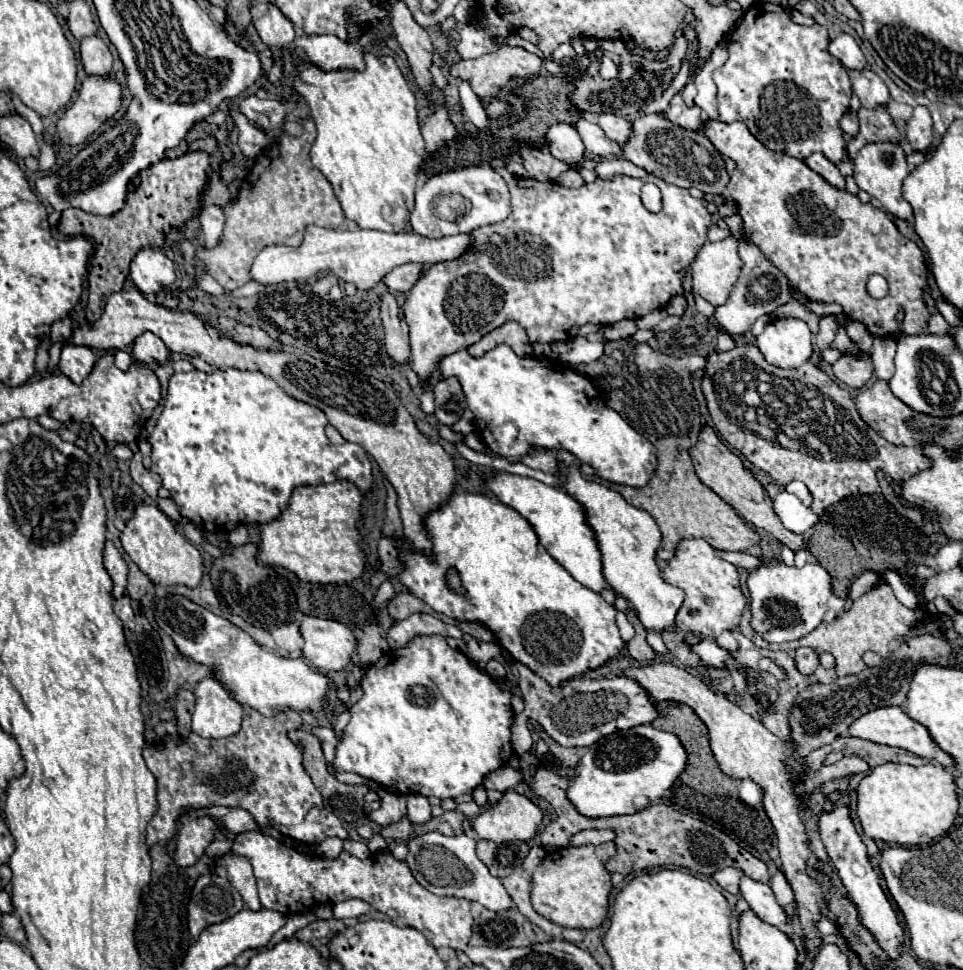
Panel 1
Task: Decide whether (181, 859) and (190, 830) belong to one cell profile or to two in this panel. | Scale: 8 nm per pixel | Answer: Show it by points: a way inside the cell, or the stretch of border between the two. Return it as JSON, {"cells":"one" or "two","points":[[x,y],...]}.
{"cells":"one","points":[[183,843]]}

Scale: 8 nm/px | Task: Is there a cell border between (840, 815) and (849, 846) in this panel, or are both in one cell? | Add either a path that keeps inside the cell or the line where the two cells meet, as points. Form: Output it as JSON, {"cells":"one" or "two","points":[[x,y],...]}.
{"cells":"one","points":[[851,846]]}

